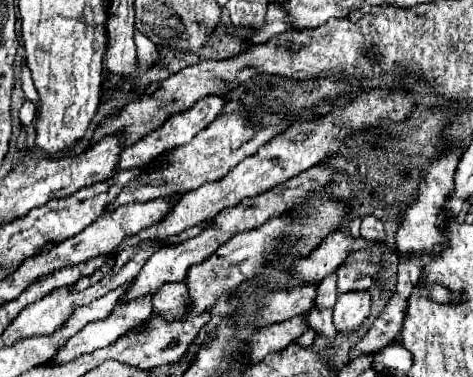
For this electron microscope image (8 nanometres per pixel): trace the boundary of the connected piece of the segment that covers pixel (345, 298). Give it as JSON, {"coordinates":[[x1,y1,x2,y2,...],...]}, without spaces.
{"coordinates":[[343,292,333,308,333,324,339,334,349,334,369,316,371,294,369,292]]}

